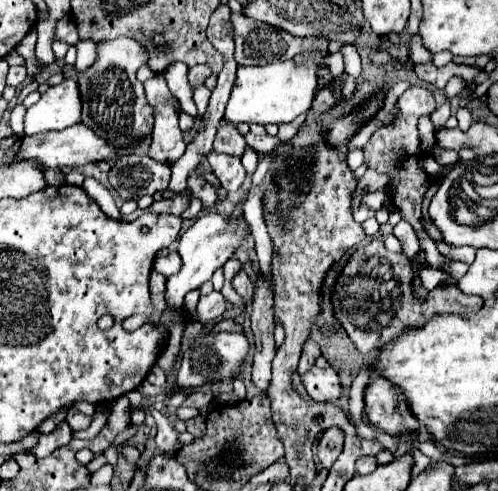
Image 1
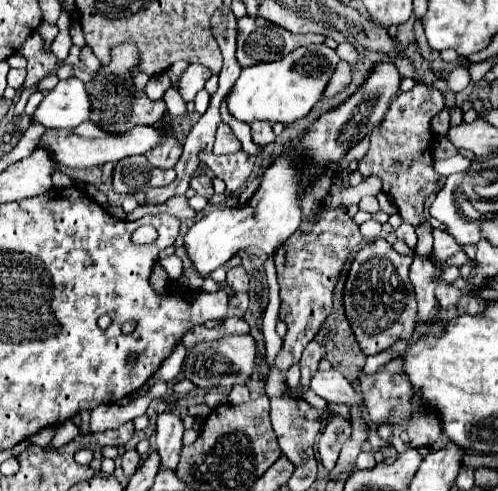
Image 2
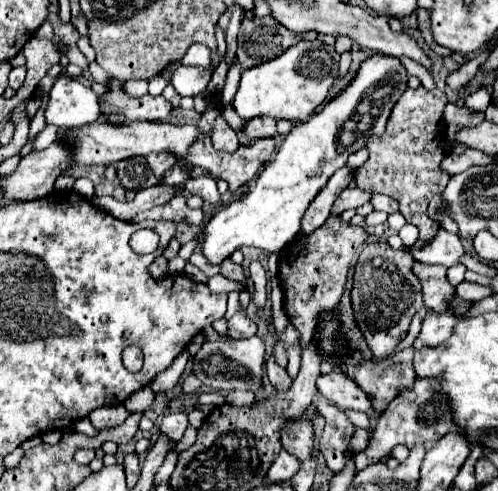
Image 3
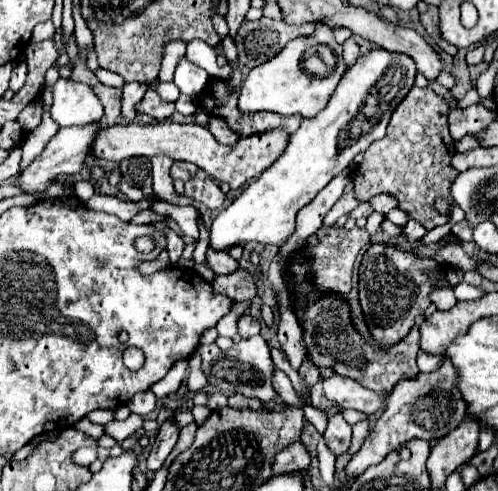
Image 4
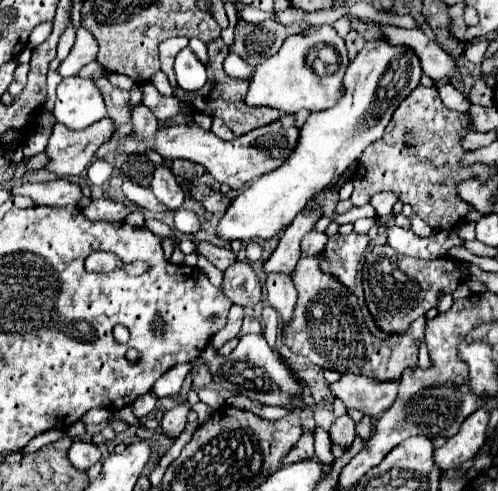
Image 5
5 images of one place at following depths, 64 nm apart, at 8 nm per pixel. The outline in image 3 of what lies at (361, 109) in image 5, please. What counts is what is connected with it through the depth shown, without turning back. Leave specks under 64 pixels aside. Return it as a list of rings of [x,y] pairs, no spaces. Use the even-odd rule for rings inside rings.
[[[374,54],[362,62],[352,84],[322,112],[308,122],[296,126],[280,144],[278,152],[266,164],[256,180],[254,190],[218,212],[214,212],[202,226],[202,254],[210,264],[220,264],[234,250],[254,246],[266,252],[280,252],[300,232],[300,220],[330,176],[346,164],[346,158],[358,148],[366,146],[370,136],[380,136],[396,100],[404,94],[408,74],[398,58]]]

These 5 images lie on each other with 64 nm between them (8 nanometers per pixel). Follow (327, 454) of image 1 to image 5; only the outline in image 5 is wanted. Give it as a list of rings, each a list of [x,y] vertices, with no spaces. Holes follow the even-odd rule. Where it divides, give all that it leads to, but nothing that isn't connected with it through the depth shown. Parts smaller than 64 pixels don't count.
[[[348,414],[336,418],[336,422],[334,422],[334,424],[330,426],[330,430],[328,430],[330,440],[332,440],[334,444],[338,444],[338,446],[346,446],[346,448],[348,448],[348,446],[354,442],[354,438],[356,438],[354,426],[356,426],[356,422],[354,422]]]

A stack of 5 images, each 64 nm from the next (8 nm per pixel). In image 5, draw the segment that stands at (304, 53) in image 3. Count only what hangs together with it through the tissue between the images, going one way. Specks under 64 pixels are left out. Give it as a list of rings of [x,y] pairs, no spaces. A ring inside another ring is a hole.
[[[312,26],[302,34],[290,36],[280,52],[270,58],[270,64],[256,66],[244,102],[248,106],[268,106],[282,114],[296,114],[298,110],[320,112],[336,104],[342,90],[342,78],[348,68],[348,54],[344,40],[332,26]]]

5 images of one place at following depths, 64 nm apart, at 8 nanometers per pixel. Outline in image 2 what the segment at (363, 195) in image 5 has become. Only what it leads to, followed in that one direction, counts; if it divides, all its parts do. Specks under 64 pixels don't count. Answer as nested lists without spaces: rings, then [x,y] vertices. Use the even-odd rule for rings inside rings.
[[[416,84],[412,90],[402,92],[388,108],[388,116],[384,116],[384,124],[376,128],[376,132],[370,134],[370,148],[368,154],[360,160],[358,170],[364,178],[370,174],[376,174],[382,178],[384,186],[382,192],[394,200],[398,206],[398,212],[404,222],[412,224],[418,234],[418,246],[414,252],[414,262],[410,266],[410,280],[416,292],[418,302],[418,314],[422,320],[430,320],[438,312],[438,302],[434,298],[434,288],[438,282],[432,282],[440,268],[436,268],[426,256],[432,250],[432,226],[424,218],[424,200],[430,194],[436,194],[442,184],[444,176],[438,176],[432,170],[432,132],[430,132],[430,120],[444,108],[444,98],[436,88],[430,88],[426,84]]]

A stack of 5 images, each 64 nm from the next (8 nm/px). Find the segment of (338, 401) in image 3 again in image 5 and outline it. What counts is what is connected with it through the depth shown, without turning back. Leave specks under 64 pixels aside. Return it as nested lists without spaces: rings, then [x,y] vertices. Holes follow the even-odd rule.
[[[344,374],[340,380],[330,384],[334,398],[340,398],[346,408],[356,408],[368,416],[386,412],[396,400],[396,380],[376,382],[358,374]]]

